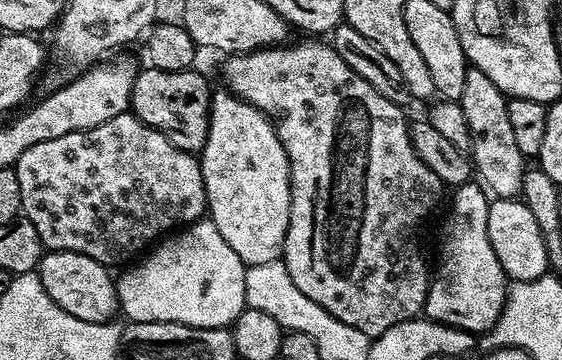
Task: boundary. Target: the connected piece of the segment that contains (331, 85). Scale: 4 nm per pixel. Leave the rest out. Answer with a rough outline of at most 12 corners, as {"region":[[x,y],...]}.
{"region":[[323,39],[223,65],[291,164],[282,261],[380,337],[445,186]]}

